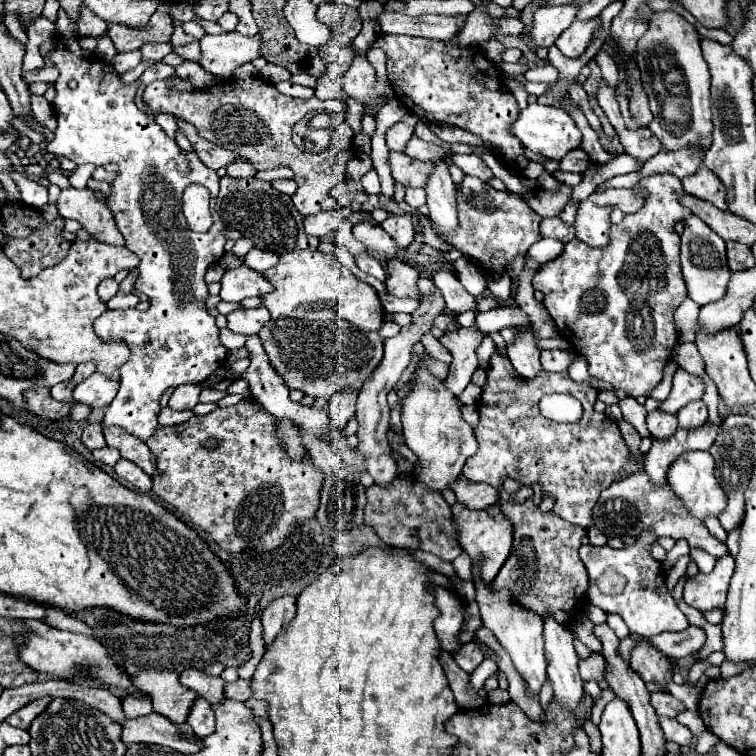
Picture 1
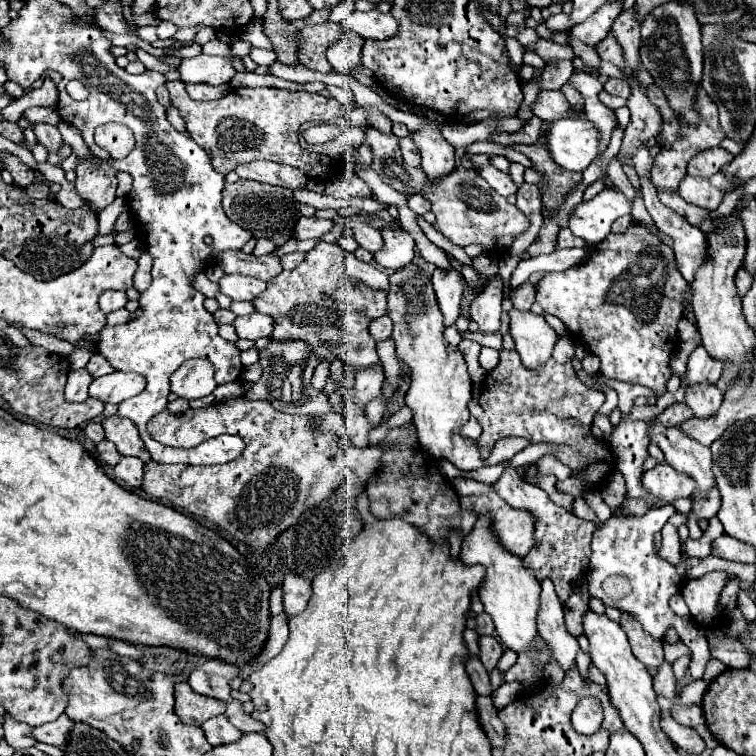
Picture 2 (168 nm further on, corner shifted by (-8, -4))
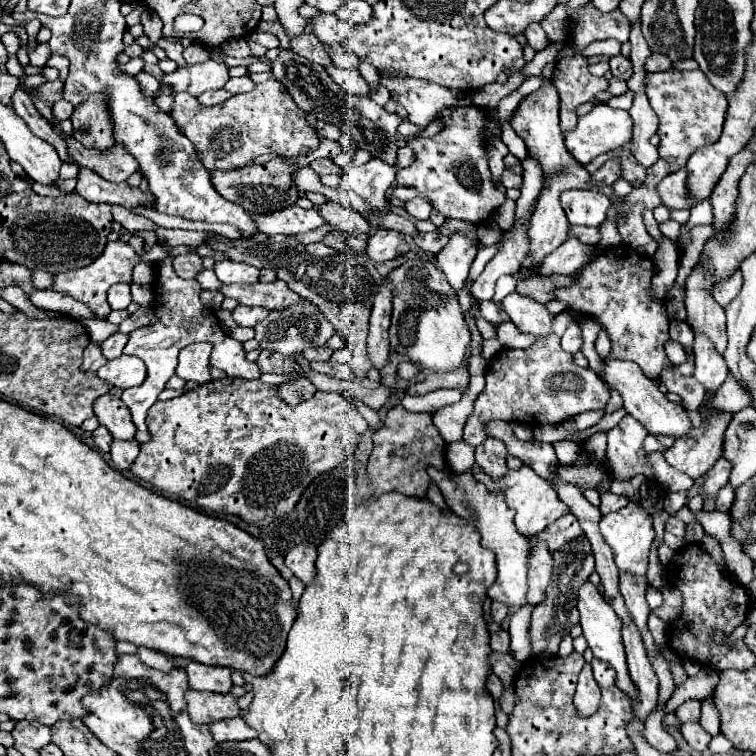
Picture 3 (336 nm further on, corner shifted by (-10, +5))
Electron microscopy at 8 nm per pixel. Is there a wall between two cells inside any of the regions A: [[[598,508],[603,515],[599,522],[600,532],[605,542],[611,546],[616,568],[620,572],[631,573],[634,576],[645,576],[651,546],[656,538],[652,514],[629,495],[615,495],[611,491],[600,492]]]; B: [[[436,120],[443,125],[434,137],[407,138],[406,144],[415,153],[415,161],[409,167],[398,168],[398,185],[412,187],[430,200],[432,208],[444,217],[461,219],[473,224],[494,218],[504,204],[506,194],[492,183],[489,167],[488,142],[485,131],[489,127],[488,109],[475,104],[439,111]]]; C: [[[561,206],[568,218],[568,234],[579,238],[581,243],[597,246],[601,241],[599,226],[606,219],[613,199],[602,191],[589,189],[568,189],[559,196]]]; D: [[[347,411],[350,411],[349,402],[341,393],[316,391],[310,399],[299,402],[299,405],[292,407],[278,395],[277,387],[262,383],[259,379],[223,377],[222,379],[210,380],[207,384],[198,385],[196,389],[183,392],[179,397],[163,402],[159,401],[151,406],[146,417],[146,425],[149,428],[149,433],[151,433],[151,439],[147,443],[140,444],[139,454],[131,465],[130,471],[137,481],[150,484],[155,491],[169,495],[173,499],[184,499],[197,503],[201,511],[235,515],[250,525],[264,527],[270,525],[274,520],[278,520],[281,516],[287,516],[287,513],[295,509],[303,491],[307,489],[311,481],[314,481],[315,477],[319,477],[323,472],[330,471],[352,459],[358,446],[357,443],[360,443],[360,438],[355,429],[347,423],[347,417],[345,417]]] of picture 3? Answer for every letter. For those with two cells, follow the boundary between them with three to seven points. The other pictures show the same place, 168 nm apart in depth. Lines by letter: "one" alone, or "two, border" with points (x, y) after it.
A: two, border (632, 500), (621, 508), (603, 515)
B: one
C: two, border (570, 226), (588, 225), (598, 227)
D: one

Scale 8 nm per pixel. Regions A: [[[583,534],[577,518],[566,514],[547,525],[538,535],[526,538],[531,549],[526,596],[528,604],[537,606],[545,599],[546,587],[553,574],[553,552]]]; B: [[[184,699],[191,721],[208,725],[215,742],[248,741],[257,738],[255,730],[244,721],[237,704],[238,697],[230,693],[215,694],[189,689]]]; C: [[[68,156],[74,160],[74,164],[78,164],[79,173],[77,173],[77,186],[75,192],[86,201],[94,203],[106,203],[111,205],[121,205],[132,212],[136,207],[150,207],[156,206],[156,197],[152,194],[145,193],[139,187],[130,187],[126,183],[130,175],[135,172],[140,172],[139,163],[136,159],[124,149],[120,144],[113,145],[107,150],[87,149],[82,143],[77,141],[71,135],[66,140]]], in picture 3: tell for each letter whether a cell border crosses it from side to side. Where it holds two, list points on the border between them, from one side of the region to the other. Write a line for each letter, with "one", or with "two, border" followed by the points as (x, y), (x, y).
A: two, border (535, 537), (542, 540), (552, 553)
B: two, border (242, 716), (216, 720), (208, 725)
C: two, border (79, 166), (82, 165), (111, 182), (125, 182)

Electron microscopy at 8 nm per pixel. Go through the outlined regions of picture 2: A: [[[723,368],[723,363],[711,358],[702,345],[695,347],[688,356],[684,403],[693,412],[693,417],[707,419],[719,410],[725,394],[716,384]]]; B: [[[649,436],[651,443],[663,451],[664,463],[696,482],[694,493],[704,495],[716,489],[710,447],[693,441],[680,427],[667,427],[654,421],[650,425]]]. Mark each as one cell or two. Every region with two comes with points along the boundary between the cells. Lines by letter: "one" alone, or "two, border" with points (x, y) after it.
A: two, border (715, 385), (702, 382), (687, 389)
B: one

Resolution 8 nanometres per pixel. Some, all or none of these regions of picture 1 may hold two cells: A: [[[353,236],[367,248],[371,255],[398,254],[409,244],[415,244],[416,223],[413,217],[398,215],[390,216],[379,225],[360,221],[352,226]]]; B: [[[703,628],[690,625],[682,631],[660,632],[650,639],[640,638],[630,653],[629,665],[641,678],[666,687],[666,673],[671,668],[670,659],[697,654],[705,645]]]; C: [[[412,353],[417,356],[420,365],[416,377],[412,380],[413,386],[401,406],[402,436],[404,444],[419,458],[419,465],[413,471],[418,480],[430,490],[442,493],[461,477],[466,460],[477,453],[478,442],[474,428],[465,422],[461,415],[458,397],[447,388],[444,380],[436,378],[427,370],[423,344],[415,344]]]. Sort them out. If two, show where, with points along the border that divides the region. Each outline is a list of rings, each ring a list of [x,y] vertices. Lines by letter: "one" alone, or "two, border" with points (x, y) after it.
A: two, border (380, 225), (391, 238), (399, 251)
B: two, border (650, 639), (649, 641), (657, 646), (669, 659)
C: one

